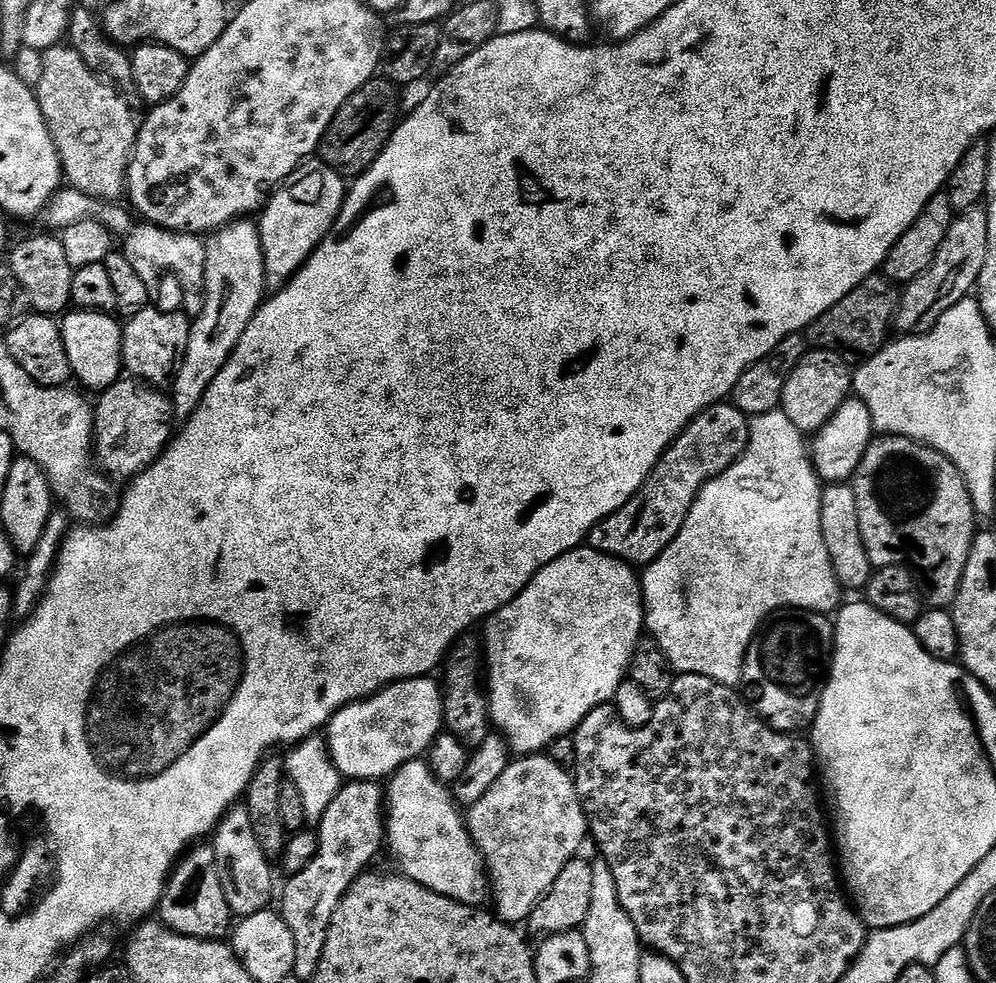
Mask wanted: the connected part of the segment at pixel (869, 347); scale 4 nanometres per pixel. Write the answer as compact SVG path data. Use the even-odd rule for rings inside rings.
M883 274L868 276L857 288L850 290L850 294L846 294L846 298L842 298L842 302L834 302L834 306L830 306L830 310L826 310L826 314L822 314L806 329L806 339L809 345L813 349L821 348L838 354L852 366L869 360L871 356L877 356L889 343L888 331L891 333L894 328L896 308L900 304L900 293L901 289L887 276Z

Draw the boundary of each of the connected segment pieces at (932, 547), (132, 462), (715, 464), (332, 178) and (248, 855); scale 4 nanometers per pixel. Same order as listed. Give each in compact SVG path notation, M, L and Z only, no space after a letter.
M881 435L873 439L850 483L858 502L858 526L862 530L862 542L873 569L907 566L914 573L919 595L931 607L947 609L951 606L966 570L966 558L970 558L972 539L978 531L978 517L970 502L970 490L966 490L966 482L954 462L917 440Z
M135 378L116 380L99 396L100 401L94 404L95 459L113 481L130 482L163 454L174 435L172 397L167 391Z
M731 402L712 404L705 412L698 413L684 427L677 440L661 454L660 461L656 463L646 482L636 491L634 498L630 498L626 506L622 506L617 512L592 527L592 533L588 535L586 541L587 547L633 566L647 566L654 563L662 554L662 550L666 550L666 546L674 542L678 530L682 530L682 522L686 522L686 514L690 506L694 506L700 491L711 480L718 478L718 474L722 474L730 466L734 466L734 462L738 462L738 458L748 445L749 423L749 417L739 412Z
M316 158L311 162L301 164L296 172L290 174L288 179L269 196L267 204L264 205L258 216L260 241L264 255L264 282L269 289L285 288L290 282L290 278L294 278L294 274L298 274L298 270L302 270L302 266L308 261L310 254L314 254L314 250L318 250L320 243L332 233L332 227L336 224L338 214L344 205L345 195L345 177L339 176L333 168L326 166L323 160Z
M233 806L228 809L228 813L216 828L210 847L216 855L218 874L222 874L222 890L226 890L226 902L230 902L233 917L245 918L267 909L272 904L270 903L272 900L272 868L268 865L271 864L270 857L262 850L262 846L258 846L258 838L254 838L254 822L250 822L247 808Z

